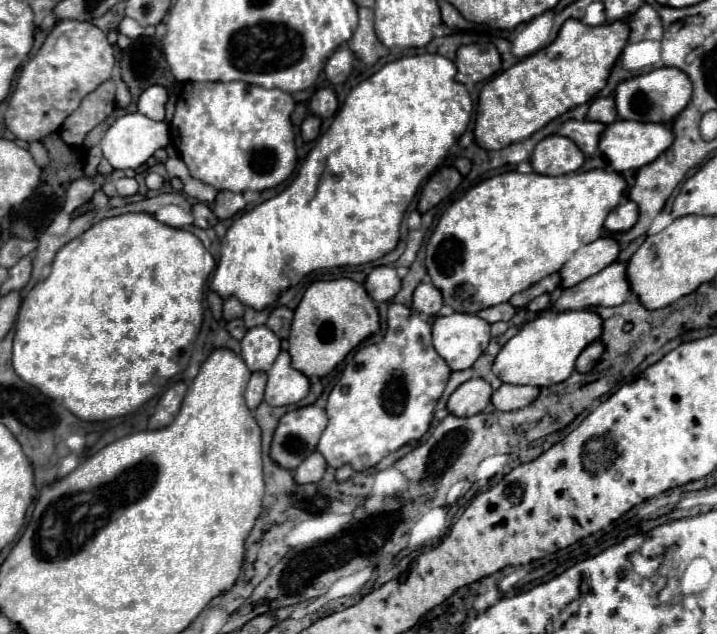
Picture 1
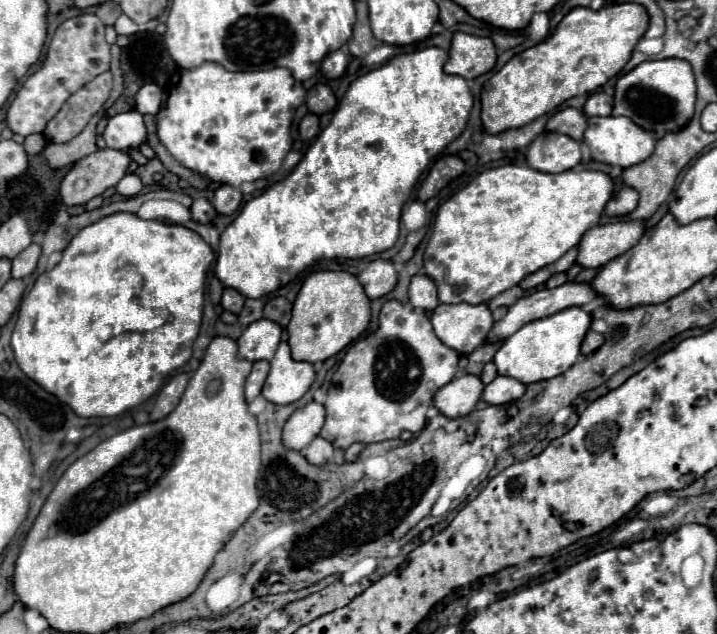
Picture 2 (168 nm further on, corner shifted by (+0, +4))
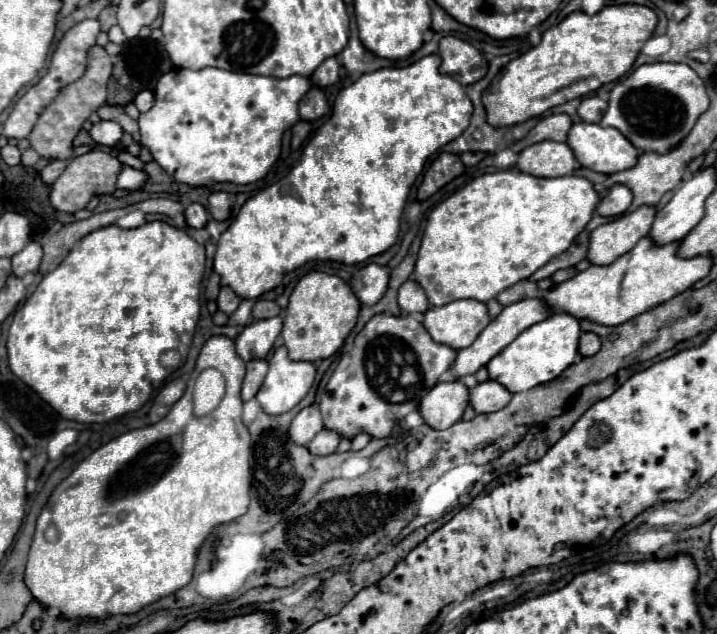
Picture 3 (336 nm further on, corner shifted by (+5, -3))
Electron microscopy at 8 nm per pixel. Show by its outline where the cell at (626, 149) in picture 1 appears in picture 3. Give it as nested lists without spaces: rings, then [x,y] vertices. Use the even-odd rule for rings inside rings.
[[[576,122],[568,134],[576,160],[602,174],[614,174],[636,166],[640,152],[616,128]]]

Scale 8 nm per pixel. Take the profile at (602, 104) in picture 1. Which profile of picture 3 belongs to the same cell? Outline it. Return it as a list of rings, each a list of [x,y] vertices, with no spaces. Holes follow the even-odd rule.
[[[588,96],[582,100],[580,108],[578,108],[578,116],[584,120],[584,122],[600,122],[600,118],[604,116],[604,110],[608,108],[608,104],[598,98],[598,96]]]

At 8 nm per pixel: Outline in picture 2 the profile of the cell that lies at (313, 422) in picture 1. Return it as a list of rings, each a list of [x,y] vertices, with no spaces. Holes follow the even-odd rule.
[[[311,401],[305,407],[297,409],[283,427],[285,447],[293,447],[295,451],[303,451],[321,431],[325,423],[325,407]]]

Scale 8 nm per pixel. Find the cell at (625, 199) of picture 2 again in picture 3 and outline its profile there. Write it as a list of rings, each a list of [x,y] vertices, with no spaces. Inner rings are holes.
[[[616,184],[616,186],[610,188],[608,196],[600,200],[600,204],[596,208],[596,214],[610,216],[610,218],[620,216],[630,208],[630,204],[632,204],[632,192],[626,186]]]

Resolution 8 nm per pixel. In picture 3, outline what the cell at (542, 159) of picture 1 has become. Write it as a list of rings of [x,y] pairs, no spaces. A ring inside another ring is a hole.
[[[544,140],[524,148],[516,166],[538,178],[556,178],[572,174],[576,170],[576,158],[568,144]]]

